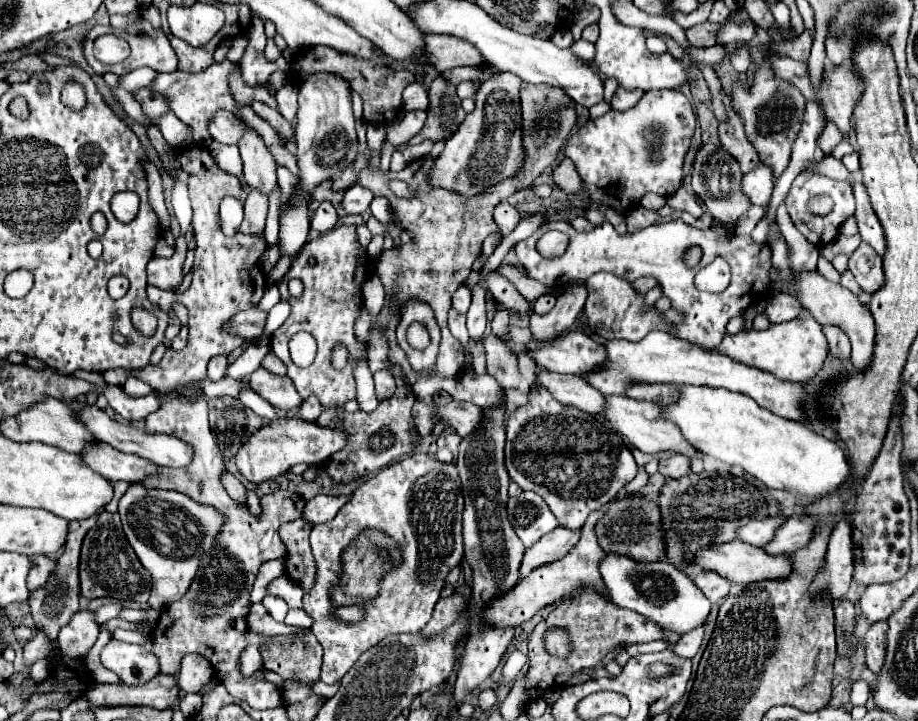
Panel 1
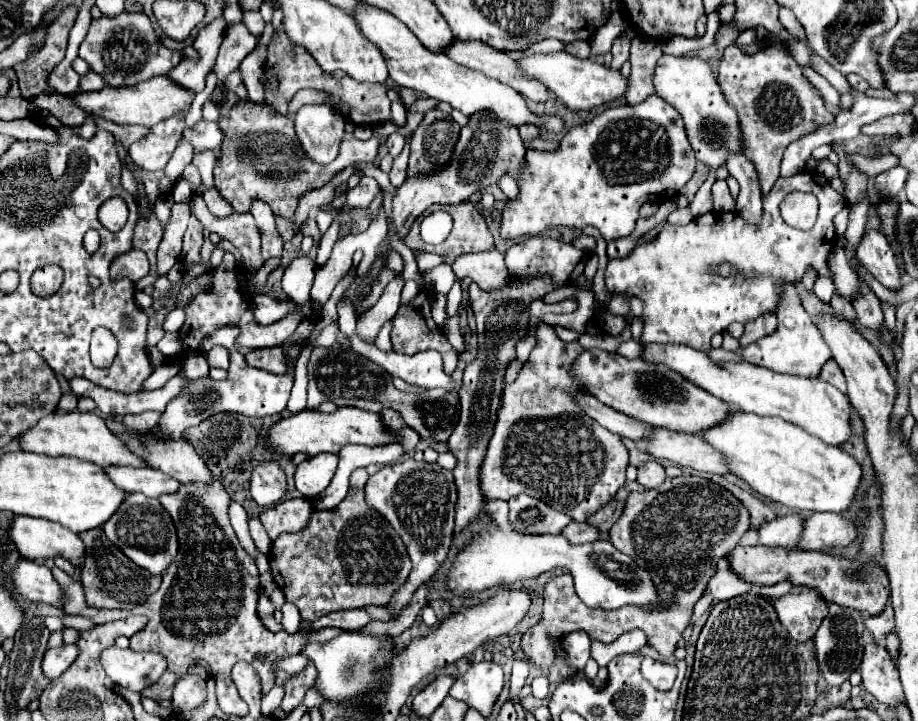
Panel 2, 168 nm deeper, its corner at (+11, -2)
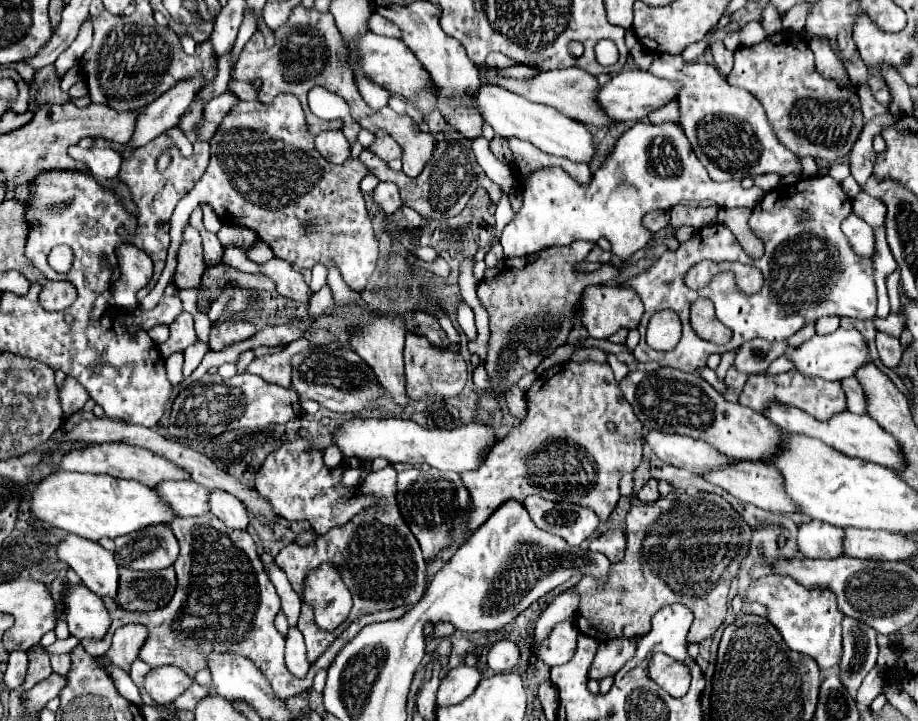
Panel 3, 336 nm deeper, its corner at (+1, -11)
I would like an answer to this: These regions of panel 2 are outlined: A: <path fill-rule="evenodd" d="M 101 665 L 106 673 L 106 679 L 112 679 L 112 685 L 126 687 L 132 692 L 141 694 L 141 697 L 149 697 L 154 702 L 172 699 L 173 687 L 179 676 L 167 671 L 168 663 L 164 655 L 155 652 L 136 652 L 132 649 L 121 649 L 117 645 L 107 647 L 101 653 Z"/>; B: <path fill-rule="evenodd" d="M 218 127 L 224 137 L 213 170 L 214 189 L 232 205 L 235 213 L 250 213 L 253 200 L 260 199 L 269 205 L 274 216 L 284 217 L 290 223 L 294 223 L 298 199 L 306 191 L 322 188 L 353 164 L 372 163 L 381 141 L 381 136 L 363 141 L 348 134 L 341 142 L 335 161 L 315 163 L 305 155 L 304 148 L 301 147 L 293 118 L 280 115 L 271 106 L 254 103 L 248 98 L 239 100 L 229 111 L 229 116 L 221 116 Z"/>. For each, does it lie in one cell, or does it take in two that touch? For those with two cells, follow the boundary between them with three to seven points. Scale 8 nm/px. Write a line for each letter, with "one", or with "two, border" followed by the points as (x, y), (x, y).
A: two, border (166, 670), (157, 680), (145, 687), (141, 693)
B: one

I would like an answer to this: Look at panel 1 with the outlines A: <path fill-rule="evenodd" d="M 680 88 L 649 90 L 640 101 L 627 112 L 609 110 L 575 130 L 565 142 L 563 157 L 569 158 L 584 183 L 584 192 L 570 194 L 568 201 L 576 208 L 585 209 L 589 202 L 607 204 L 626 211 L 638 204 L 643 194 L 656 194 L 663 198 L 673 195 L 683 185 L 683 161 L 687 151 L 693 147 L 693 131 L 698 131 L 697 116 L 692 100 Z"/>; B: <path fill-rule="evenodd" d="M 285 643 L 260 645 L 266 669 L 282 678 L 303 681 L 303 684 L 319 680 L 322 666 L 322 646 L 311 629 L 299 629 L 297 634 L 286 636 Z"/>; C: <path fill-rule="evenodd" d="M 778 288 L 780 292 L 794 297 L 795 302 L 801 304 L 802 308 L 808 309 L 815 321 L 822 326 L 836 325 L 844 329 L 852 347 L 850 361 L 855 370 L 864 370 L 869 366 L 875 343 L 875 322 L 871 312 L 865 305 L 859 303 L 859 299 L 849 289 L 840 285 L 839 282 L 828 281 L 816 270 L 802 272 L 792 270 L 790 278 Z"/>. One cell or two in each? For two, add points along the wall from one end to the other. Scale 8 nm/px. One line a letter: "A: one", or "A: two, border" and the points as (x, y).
A: one
B: one
C: one

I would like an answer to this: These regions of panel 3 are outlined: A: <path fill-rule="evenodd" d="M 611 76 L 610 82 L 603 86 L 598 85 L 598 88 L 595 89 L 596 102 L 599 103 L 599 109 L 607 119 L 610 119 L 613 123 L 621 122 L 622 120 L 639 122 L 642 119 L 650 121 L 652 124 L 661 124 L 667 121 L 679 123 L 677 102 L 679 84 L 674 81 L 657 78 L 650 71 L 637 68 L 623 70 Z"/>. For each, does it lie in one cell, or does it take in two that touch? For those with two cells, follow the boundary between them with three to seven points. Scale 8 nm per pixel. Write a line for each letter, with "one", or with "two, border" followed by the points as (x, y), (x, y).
A: two, border (676, 99), (672, 98), (666, 103), (655, 107), (647, 114), (646, 119)

